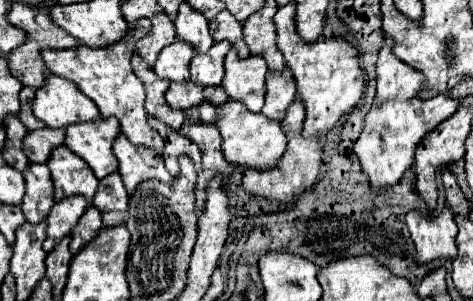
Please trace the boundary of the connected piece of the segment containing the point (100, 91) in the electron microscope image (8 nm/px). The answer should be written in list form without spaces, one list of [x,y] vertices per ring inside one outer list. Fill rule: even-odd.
[[[125,36],[107,48],[89,48],[85,44],[77,44],[77,48],[67,48],[67,50],[43,48],[41,56],[45,60],[45,66],[53,74],[75,82],[77,88],[97,104],[103,118],[117,116],[121,122],[121,130],[125,132],[125,136],[133,144],[149,146],[161,154],[163,152],[163,138],[147,122],[147,112],[143,106],[145,104],[145,90],[143,90],[141,80],[131,70],[133,48],[127,48],[129,40],[131,40],[131,36]]]

